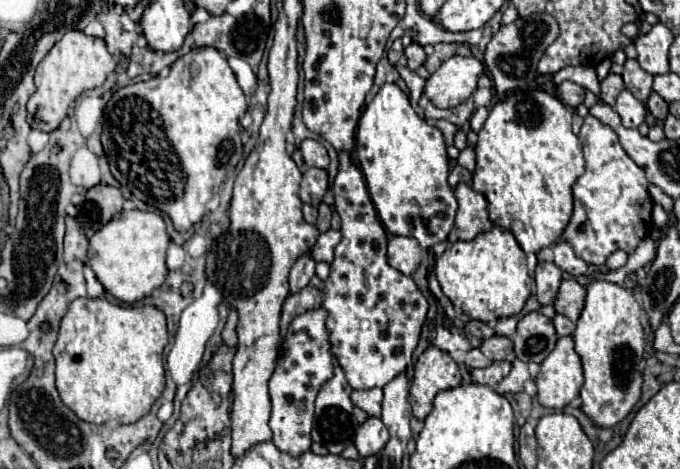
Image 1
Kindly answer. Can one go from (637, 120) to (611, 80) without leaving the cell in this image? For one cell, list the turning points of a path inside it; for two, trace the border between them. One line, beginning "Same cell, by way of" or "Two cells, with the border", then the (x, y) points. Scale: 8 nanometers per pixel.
Two cells, with the border (614, 108), (614, 105), (616, 104), (616, 99), (618, 98), (620, 91), (623, 91), (625, 88)

